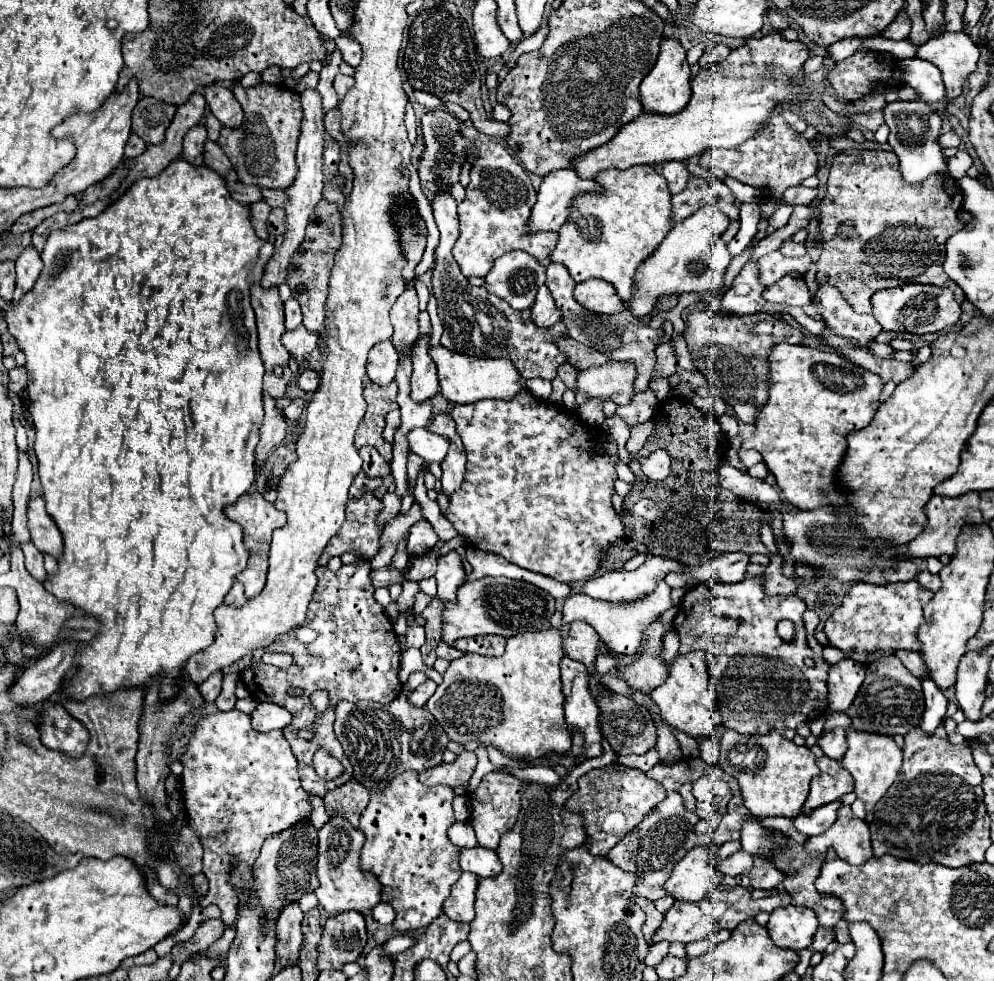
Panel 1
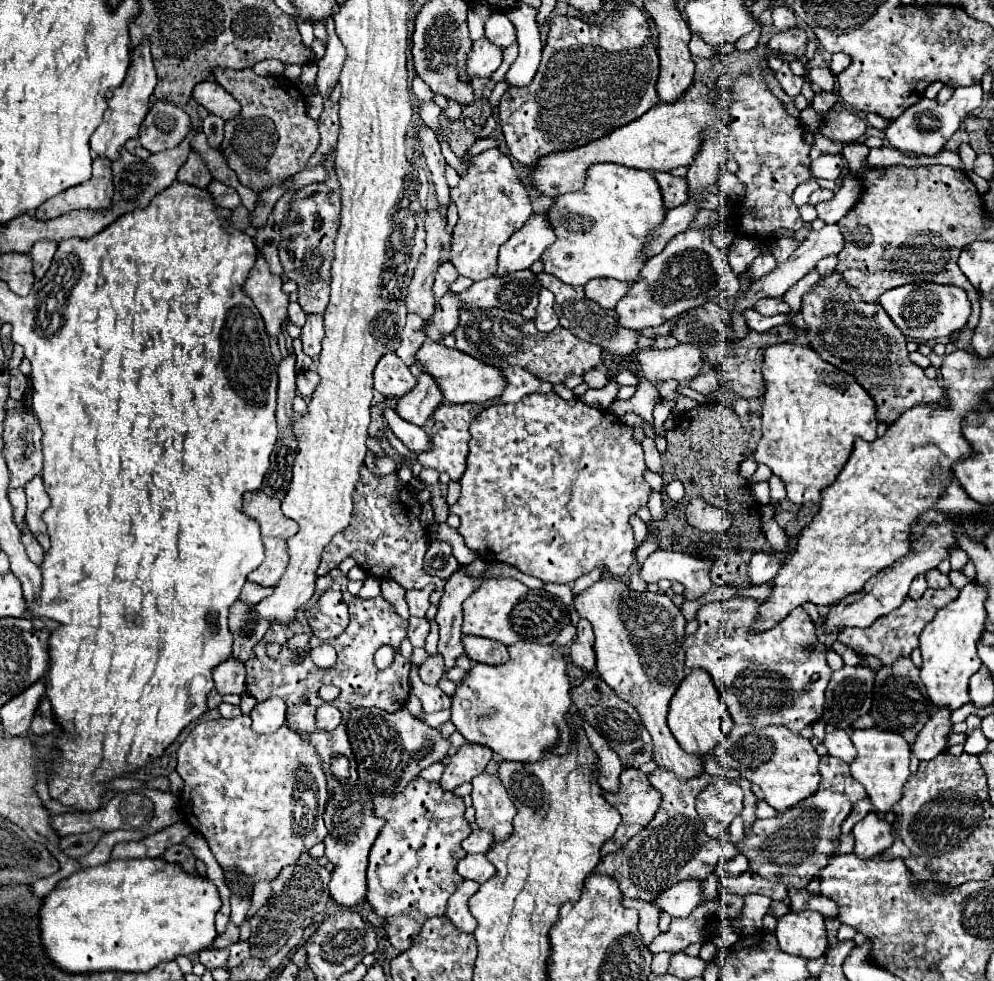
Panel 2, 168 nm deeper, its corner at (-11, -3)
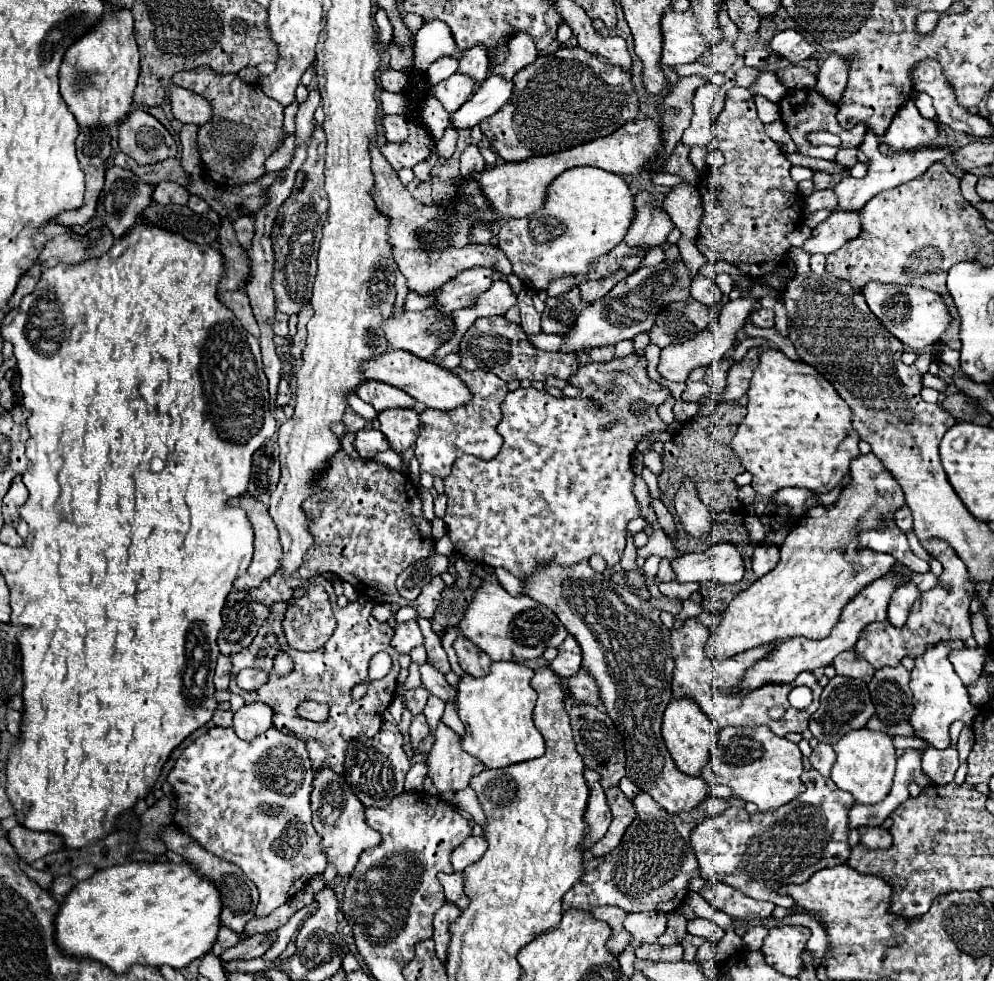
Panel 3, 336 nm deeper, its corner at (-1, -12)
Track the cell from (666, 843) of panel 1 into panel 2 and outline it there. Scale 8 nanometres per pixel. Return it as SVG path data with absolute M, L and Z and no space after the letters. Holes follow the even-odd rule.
M654 769L648 775L648 781L654 789L662 793L662 803L654 819L622 849L602 857L594 871L600 875L614 877L624 897L634 897L652 903L660 893L664 893L664 889L680 881L704 881L716 865L724 863L726 859L732 859L736 855L736 849L730 843L722 843L708 837L704 833L704 825L700 825L700 817L694 807L698 793L712 783L712 776L704 773L692 781L680 781L664 769Z

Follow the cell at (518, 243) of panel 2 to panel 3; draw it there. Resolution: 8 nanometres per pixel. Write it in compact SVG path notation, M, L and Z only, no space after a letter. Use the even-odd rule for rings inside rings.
M474 266L466 272L460 272L454 280L440 286L436 292L436 304L442 308L442 312L450 314L458 308L474 306L478 296L484 294L492 286L492 274L496 270L490 270L490 266Z

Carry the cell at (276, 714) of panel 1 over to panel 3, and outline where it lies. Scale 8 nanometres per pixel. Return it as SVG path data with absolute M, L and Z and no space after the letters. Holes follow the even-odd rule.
M262 702L242 706L238 712L234 712L232 728L242 740L254 740L258 734L264 734L268 728L272 728L270 706Z

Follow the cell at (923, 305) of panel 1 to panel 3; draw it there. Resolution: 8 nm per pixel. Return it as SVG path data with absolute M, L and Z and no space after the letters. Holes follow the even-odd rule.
M870 282L862 290L866 304L874 312L874 316L894 334L902 344L912 348L914 352L922 350L924 346L934 346L940 342L940 336L950 326L950 310L944 304L942 296L936 292L930 292L926 288L914 288L914 286L884 286Z

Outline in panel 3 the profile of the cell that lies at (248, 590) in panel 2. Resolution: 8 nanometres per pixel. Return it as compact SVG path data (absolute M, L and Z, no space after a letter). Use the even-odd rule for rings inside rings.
M340 452L330 460L320 486L326 488L332 498L320 500L320 496L314 496L302 506L312 518L310 532L314 536L314 546L310 546L306 552L302 568L288 580L276 572L248 594L264 606L288 602L292 598L294 584L300 586L314 574L332 572L340 580L350 582L360 596L366 596L372 602L396 602L400 606L412 606L418 610L420 618L432 618L434 610L438 608L440 594L446 588L442 578L436 576L416 600L406 600L396 590L398 574L412 562L430 556L430 550L434 548L432 536L422 530L422 526L430 526L430 522L422 518L418 488L412 484L412 480L374 460L350 460L344 452Z

